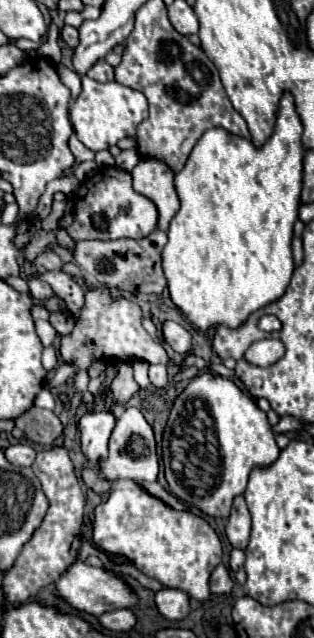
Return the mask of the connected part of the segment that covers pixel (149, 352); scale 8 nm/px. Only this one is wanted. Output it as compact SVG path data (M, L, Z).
M106 289L86 291L86 303L84 303L80 319L76 321L76 327L74 327L72 335L62 337L62 341L60 341L62 361L74 361L80 367L80 373L74 375L74 383L76 383L78 391L82 391L82 393L86 391L88 381L90 381L86 369L90 367L90 363L94 359L120 359L120 357L126 357L130 361L144 359L148 363L164 363L168 367L186 367L186 369L196 367L198 371L204 369L202 357L198 357L194 353L190 353L180 365L170 361L170 357L168 357L162 345L158 343L154 345L154 341L150 339L148 333L138 331L138 329L142 329L140 319L142 319L142 311L140 311L140 307L136 303L132 303L128 299L112 301L112 295Z

